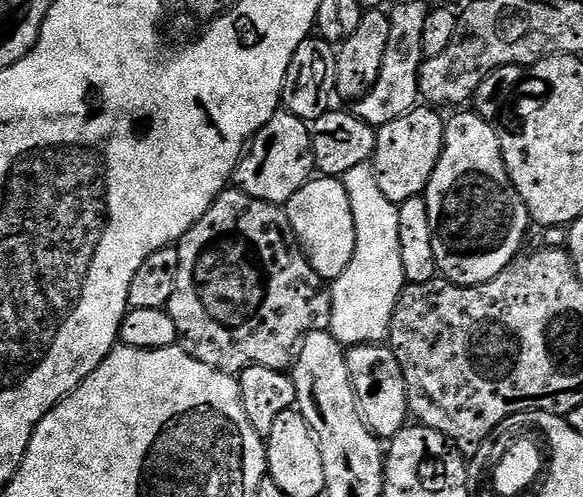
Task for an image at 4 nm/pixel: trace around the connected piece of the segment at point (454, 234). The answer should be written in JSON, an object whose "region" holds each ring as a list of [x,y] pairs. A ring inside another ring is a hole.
{"region":[[[473,109],[459,111],[462,111],[459,115],[445,120],[442,156],[428,181],[424,198],[428,205],[428,221],[432,221],[432,250],[436,253],[439,272],[459,287],[471,287],[492,281],[492,277],[519,258],[518,250],[526,239],[526,226],[531,226],[532,220],[506,172],[497,126]]]}

